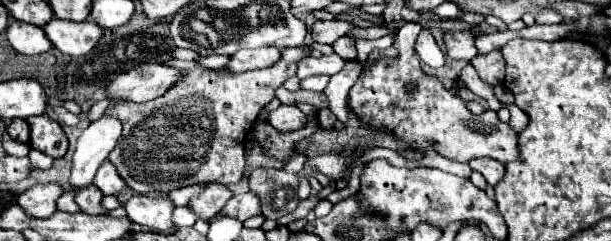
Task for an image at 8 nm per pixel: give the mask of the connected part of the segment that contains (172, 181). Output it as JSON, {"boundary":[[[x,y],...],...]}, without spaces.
{"boundary":[[[307,47],[283,49],[275,65],[257,71],[183,71],[183,79],[153,101],[111,103],[105,115],[121,119],[123,133],[107,159],[115,165],[119,177],[141,195],[149,191],[169,193],[211,181],[237,183],[245,169],[245,139],[255,127],[261,109],[275,97],[273,89],[293,77],[297,61],[309,53]]]}

